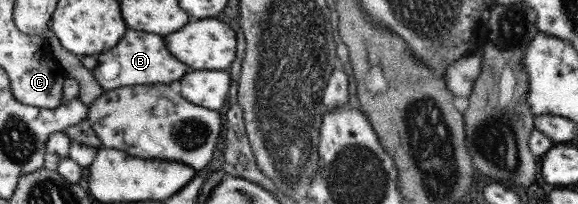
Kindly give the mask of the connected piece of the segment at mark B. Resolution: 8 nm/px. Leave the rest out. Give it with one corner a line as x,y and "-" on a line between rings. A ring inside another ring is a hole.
129,29
123,39
117,43
117,49
109,49
109,53
97,55
97,67
92,70
95,80
104,91
127,87
127,85
153,85
153,83
171,83
185,73
191,71
185,63
177,61
165,47
165,41
161,35
155,33
143,33
-
111,65
117,65
119,69
111,69

